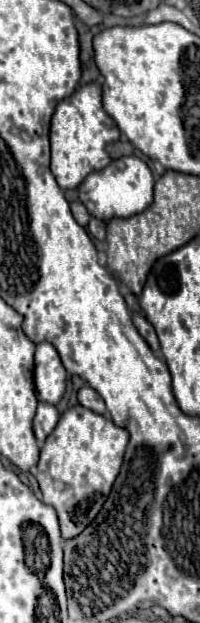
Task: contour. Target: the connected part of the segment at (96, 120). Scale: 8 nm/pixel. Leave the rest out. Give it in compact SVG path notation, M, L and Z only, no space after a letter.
M85 84L55 108L51 120L51 172L63 190L77 188L87 174L111 162L109 146L119 140L121 132L115 120L103 110L101 92L101 84Z

